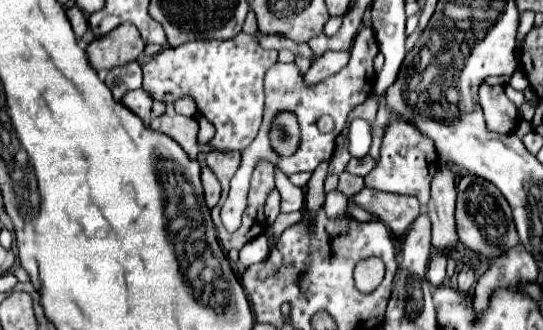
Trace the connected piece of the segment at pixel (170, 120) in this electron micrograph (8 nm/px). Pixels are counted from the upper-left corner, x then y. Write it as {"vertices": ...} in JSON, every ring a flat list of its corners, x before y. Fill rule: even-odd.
{"vertices":[[163,114,159,118,153,118,149,128,155,130,155,132,167,134,177,144,181,144,181,148,187,152,189,158,197,160,197,154,199,154,199,148,197,148,199,124,197,124,195,118,187,118,187,116,181,116,181,114,173,114,173,116]]}

